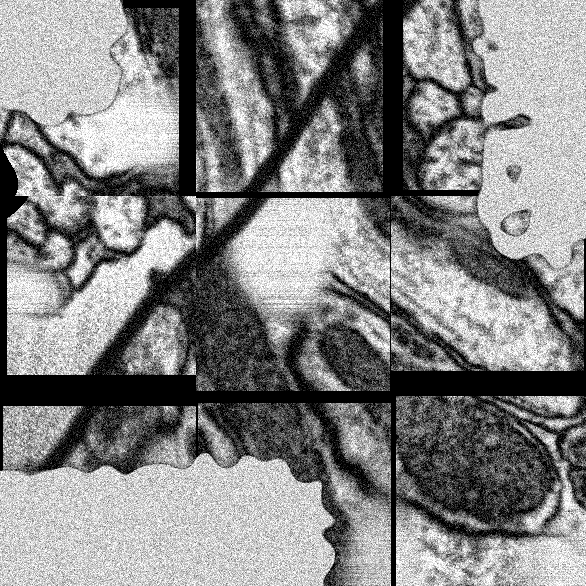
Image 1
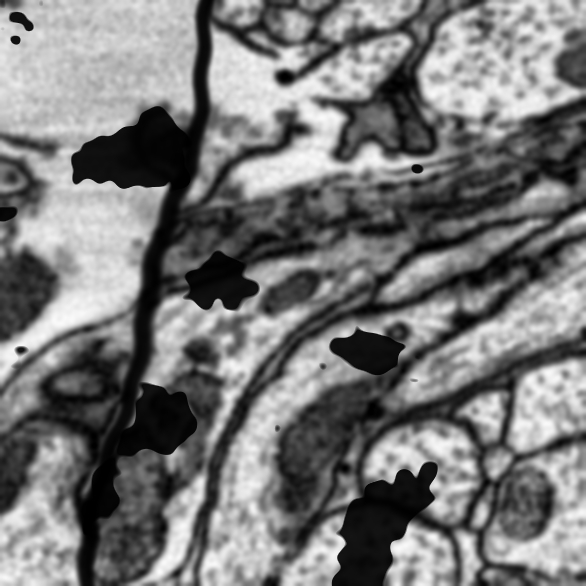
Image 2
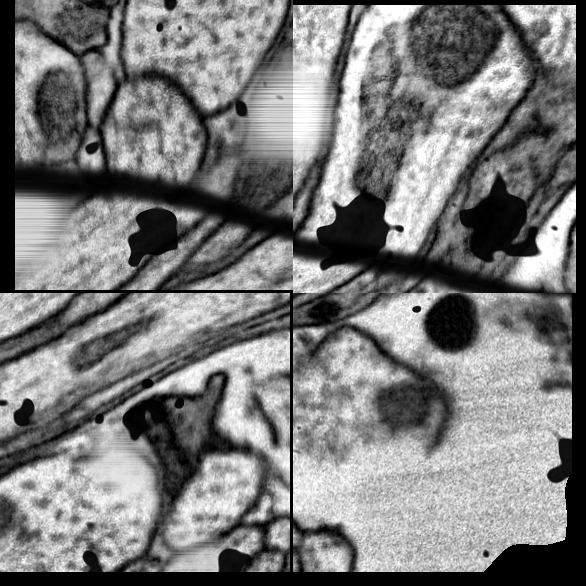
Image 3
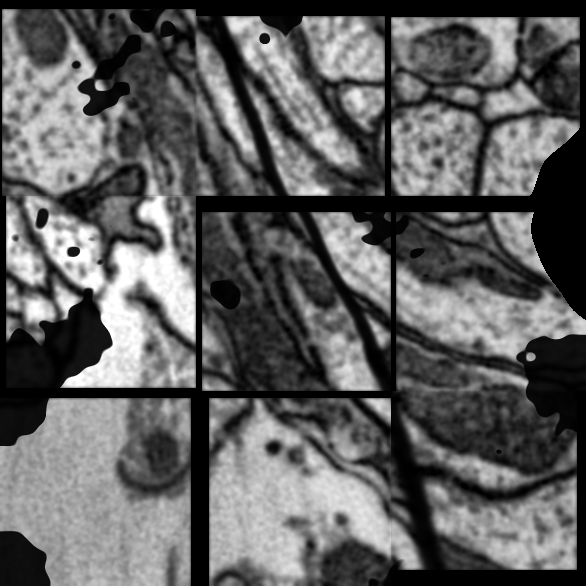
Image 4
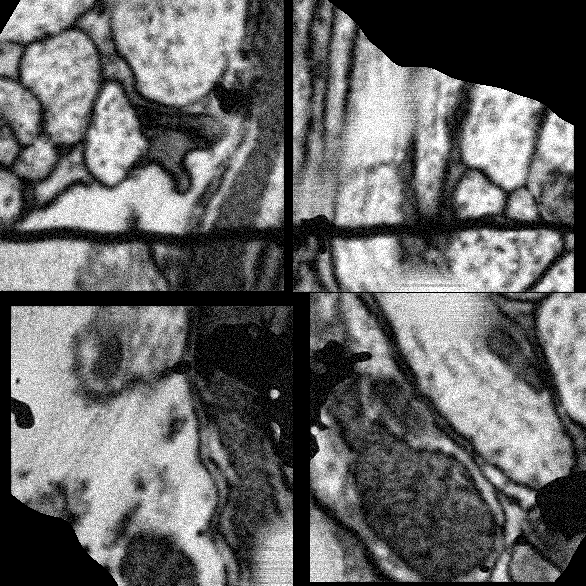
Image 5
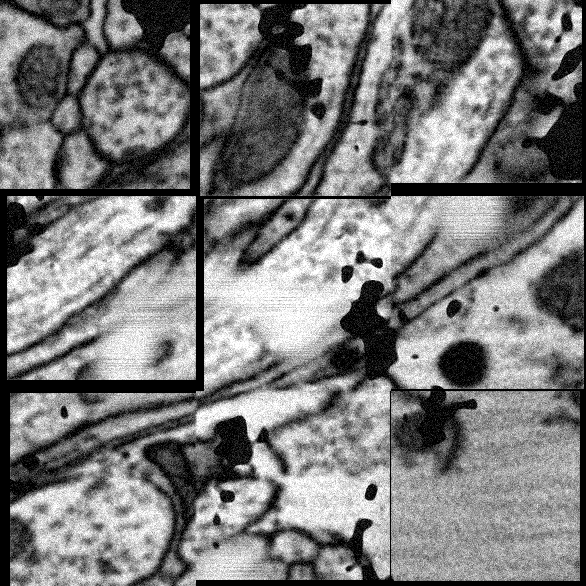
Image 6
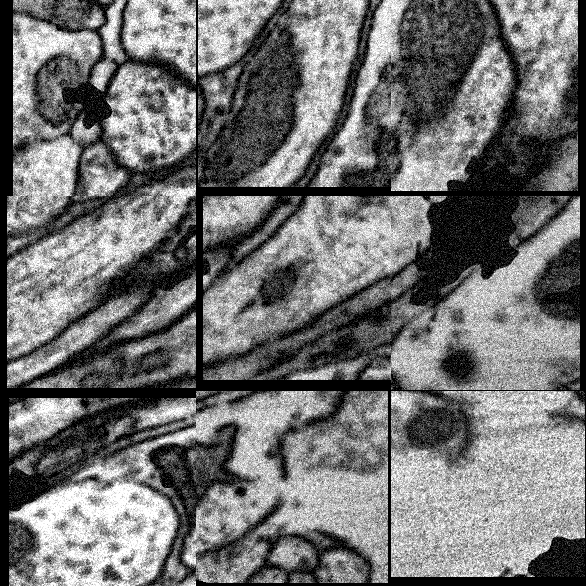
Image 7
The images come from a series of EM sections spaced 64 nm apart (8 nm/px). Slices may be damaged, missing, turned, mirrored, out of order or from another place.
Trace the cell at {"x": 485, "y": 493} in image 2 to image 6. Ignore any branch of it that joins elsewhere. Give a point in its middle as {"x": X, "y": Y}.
{"x": 85, "y": 60}

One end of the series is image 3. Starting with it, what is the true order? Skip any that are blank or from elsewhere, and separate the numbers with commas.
3, 6, 7, 2, 4, 5, 1

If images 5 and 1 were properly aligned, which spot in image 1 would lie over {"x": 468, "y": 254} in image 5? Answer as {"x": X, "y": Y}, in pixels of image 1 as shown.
{"x": 455, "y": 184}

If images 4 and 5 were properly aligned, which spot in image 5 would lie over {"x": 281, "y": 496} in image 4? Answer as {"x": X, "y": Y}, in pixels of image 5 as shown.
{"x": 147, "y": 452}

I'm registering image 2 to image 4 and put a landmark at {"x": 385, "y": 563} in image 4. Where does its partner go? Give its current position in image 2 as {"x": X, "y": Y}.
{"x": 24, "y": 318}

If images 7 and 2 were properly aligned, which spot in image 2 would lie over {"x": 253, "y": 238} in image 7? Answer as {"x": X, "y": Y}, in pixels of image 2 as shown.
{"x": 315, "y": 335}

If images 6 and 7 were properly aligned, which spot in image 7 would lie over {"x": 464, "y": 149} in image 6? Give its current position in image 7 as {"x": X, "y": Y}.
{"x": 461, "y": 158}

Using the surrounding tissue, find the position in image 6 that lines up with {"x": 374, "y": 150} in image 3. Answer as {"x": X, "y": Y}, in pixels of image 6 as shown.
{"x": 389, "y": 132}

